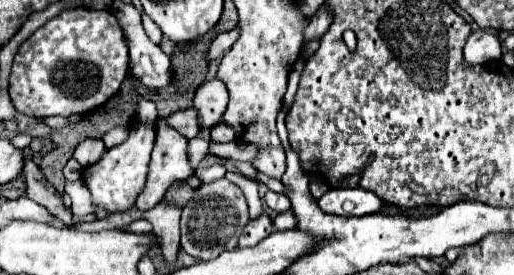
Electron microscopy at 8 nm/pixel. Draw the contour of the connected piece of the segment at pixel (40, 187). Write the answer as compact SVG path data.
M31 159L25 161L23 175L25 175L25 183L27 183L27 197L33 199L35 203L43 205L47 211L53 211L53 215L59 221L63 221L67 227L71 227L73 225L71 209L65 207L65 203L59 197L57 189L43 177L41 169Z

